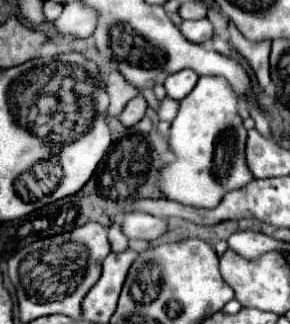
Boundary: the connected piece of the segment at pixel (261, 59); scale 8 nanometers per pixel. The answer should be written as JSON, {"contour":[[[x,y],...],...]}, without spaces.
{"contour":[[[228,21],[228,29],[230,29],[230,43],[234,45],[234,49],[244,55],[248,59],[248,63],[252,65],[260,87],[266,87],[270,81],[270,71],[268,71],[268,55],[270,55],[270,41],[250,41],[244,39],[244,35],[238,31],[238,27]]]}

